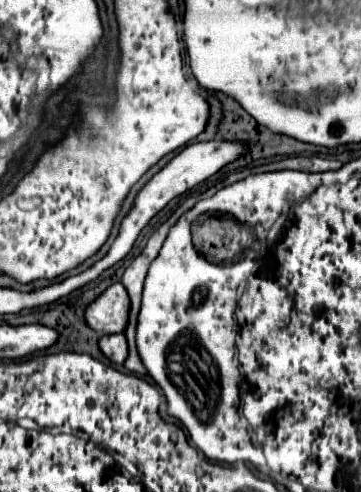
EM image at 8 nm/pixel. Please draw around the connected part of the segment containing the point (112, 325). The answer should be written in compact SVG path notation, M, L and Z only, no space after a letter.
M112 283L84 311L84 319L98 335L124 331L124 315L128 315L128 293L122 283Z

